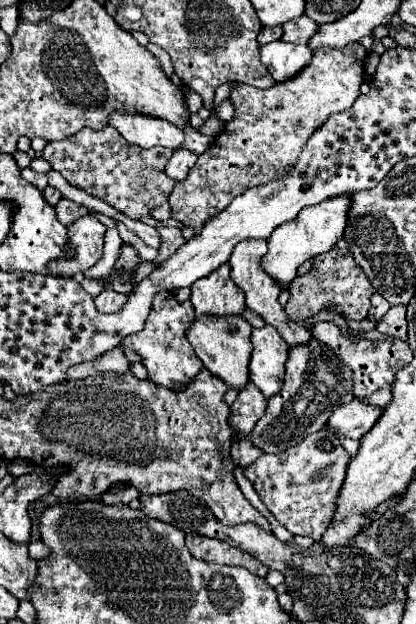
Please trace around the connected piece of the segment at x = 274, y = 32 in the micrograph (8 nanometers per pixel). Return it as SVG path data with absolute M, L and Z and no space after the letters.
M273 26L273 28L261 28L261 32L259 32L257 40L259 40L259 44L263 46L263 44L269 44L269 42L281 40L281 36L283 36L283 28L281 28L281 26Z

